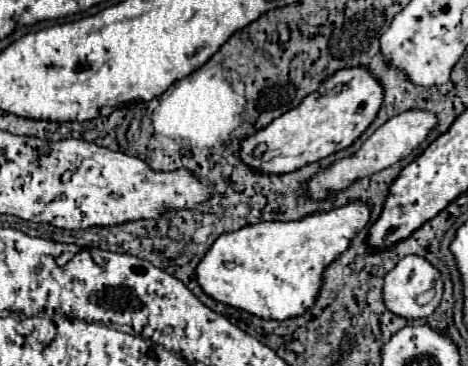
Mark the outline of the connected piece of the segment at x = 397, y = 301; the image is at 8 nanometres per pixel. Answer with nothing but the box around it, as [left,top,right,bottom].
[384,256,442,320]

